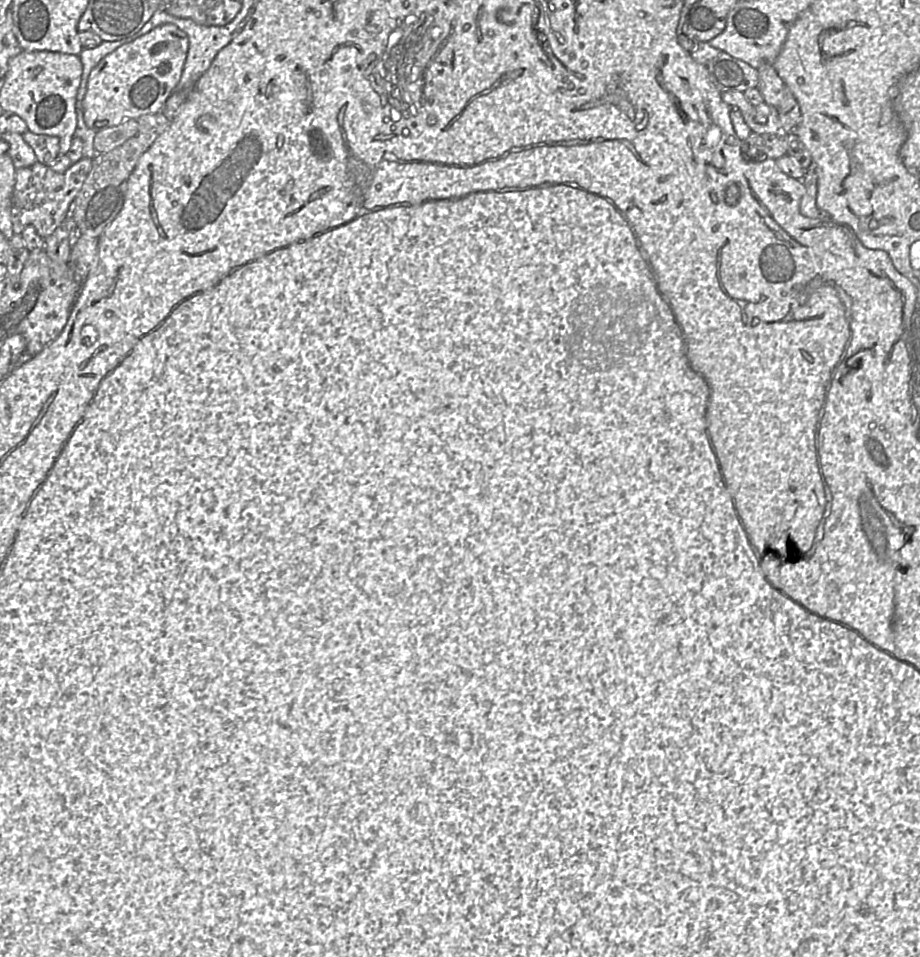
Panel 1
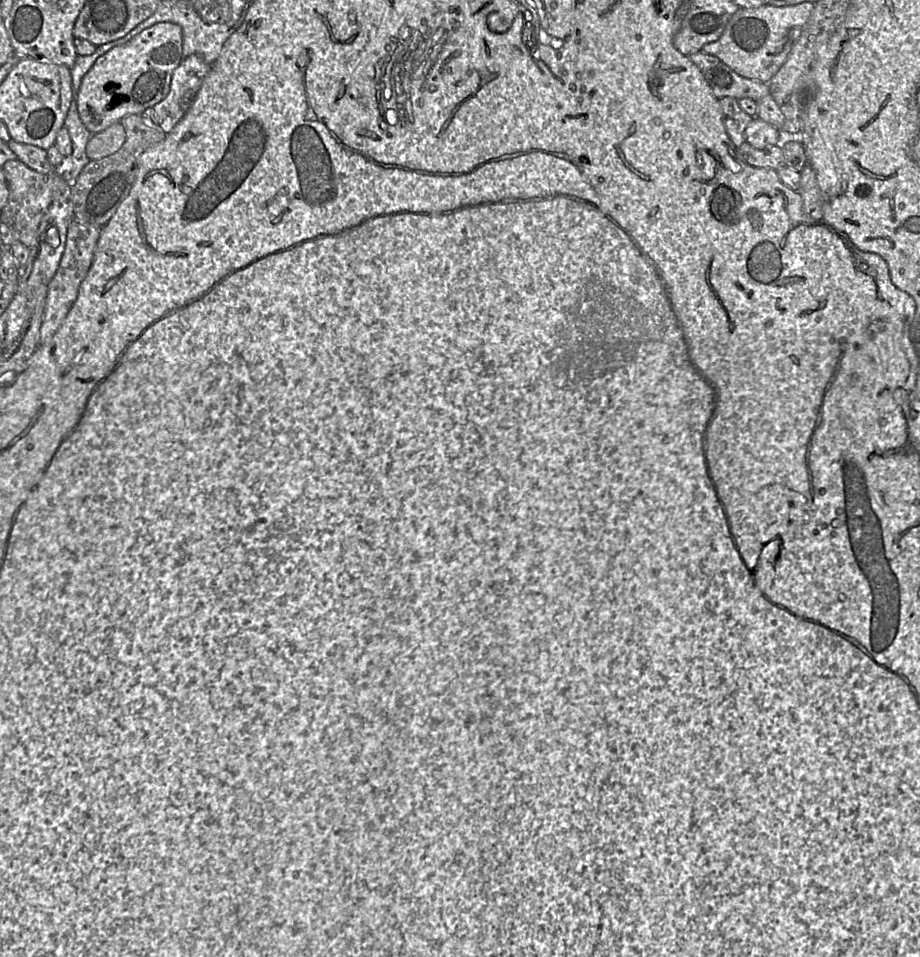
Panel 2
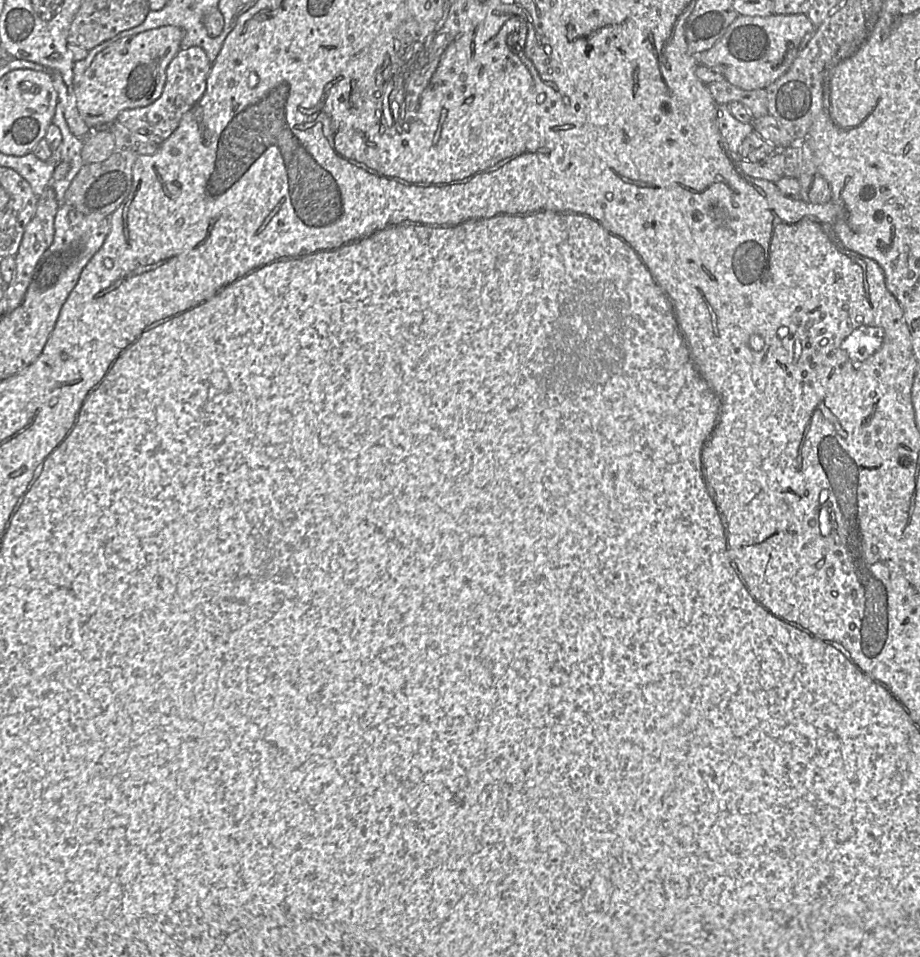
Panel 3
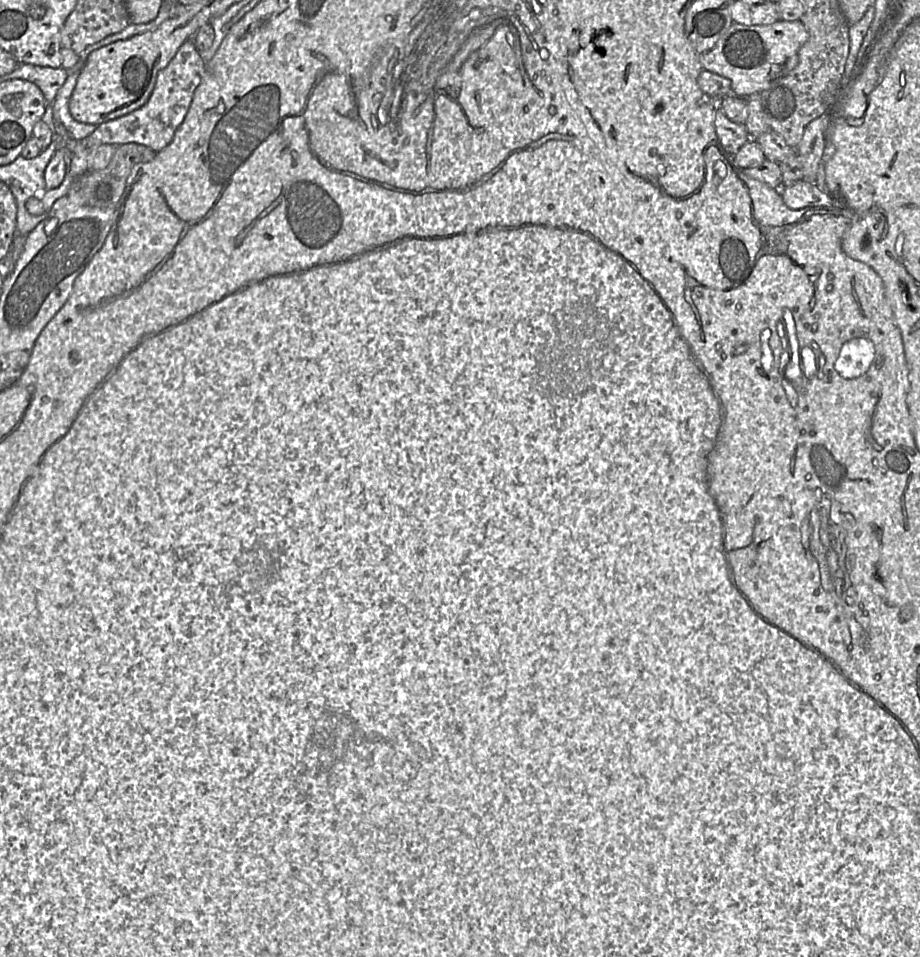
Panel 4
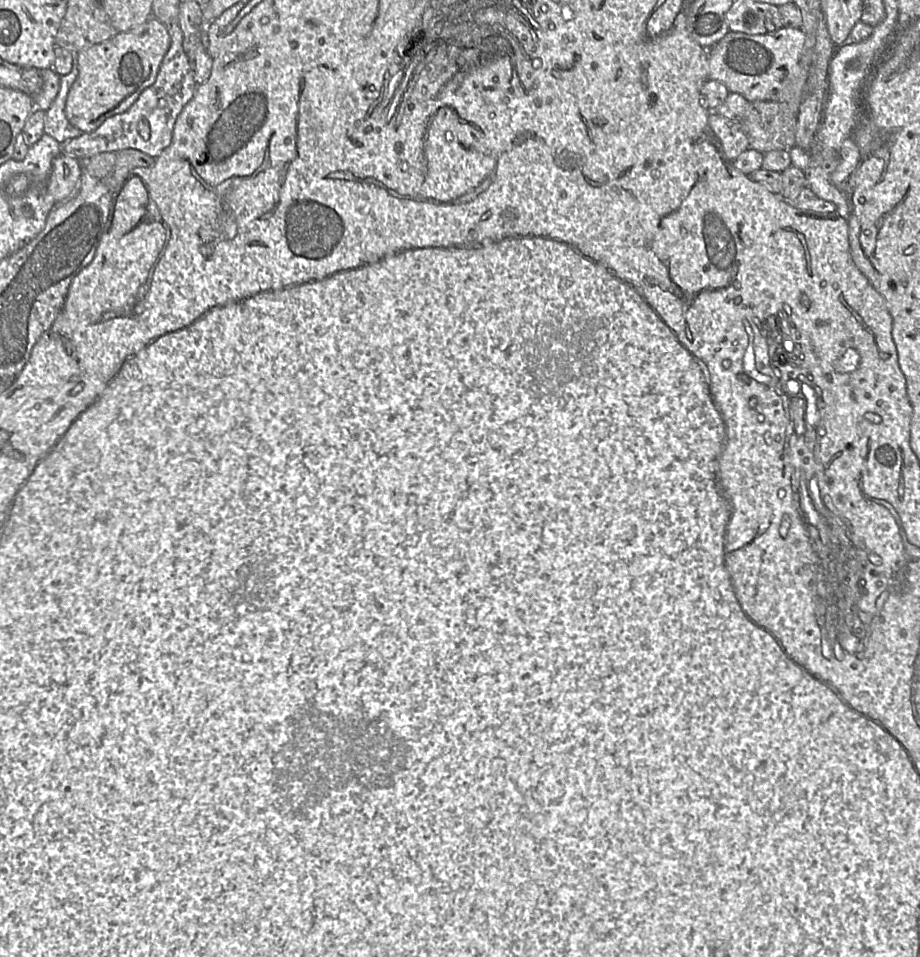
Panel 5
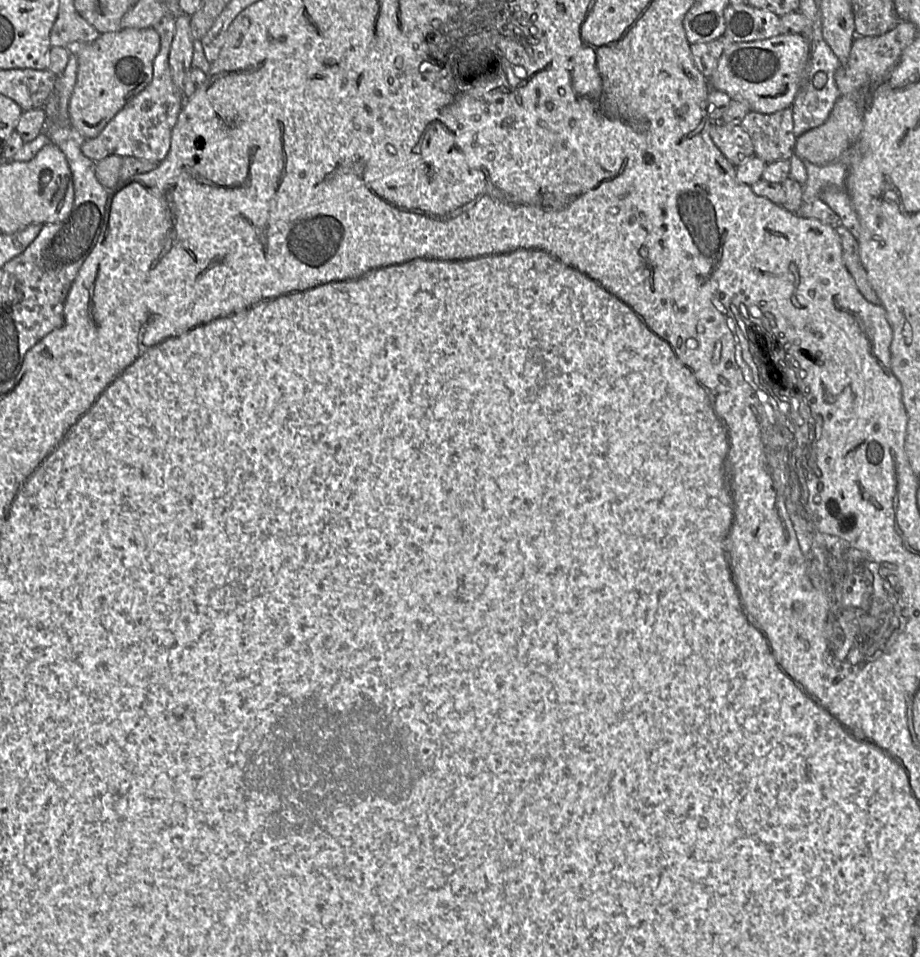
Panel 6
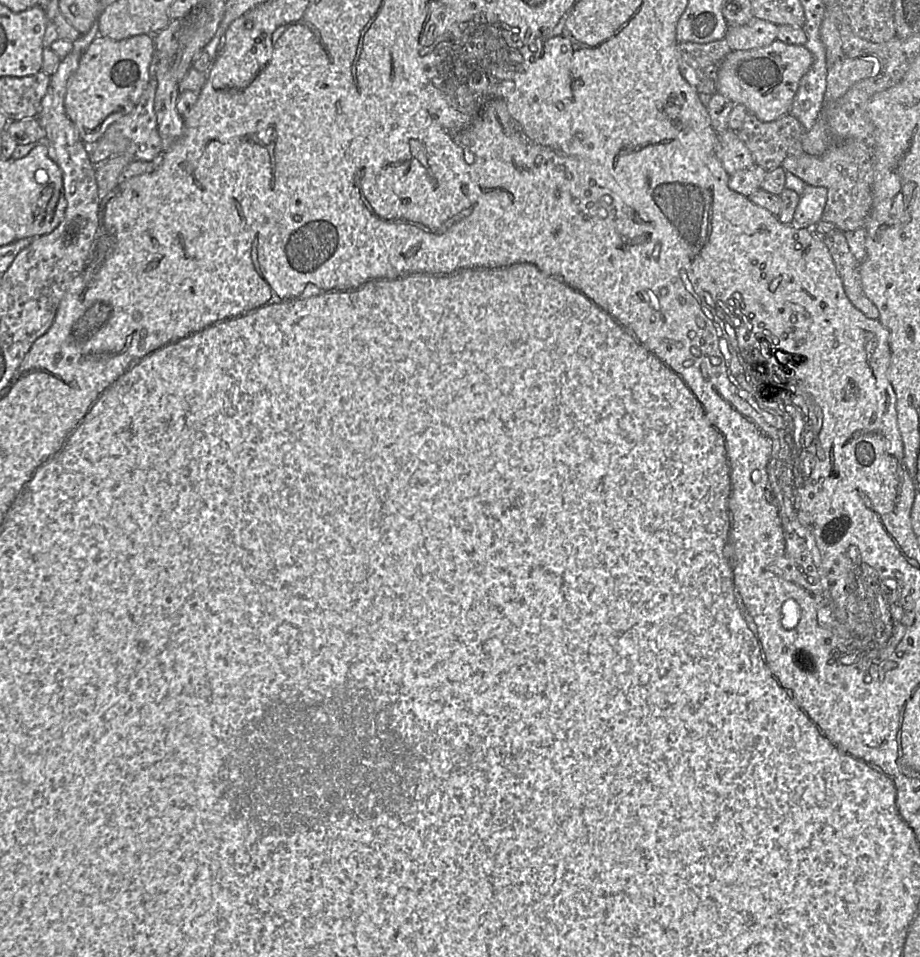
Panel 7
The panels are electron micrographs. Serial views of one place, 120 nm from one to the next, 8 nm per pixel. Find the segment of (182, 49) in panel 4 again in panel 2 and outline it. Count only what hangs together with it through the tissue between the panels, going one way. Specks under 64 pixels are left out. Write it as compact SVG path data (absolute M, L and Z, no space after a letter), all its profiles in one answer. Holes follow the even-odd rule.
M197 54L183 58L173 71L168 95L139 115L145 122L169 134L190 108L210 67Z

